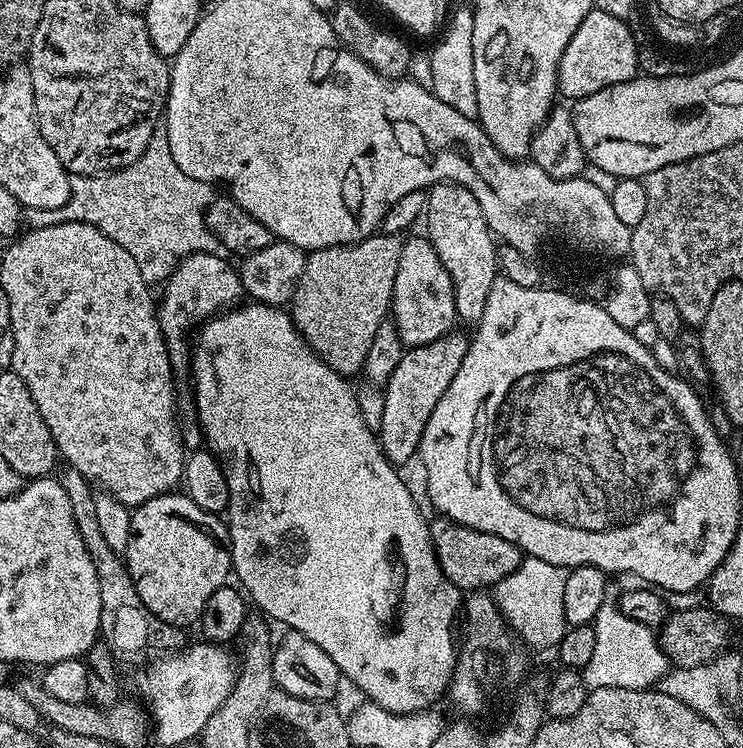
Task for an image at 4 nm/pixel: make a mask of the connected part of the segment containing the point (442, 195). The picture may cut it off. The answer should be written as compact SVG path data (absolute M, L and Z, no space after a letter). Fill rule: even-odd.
M451 182L434 184L428 192L427 220L427 235L454 282L457 317L461 321L465 320L470 326L476 326L486 310L486 298L490 298L492 288L498 282L498 244L492 235L492 231L488 229L488 223L482 214L482 206L478 204L478 198L474 198L474 194L469 189L460 184Z

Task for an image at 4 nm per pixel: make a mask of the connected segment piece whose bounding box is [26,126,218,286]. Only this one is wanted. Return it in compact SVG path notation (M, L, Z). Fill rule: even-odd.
M157 126L146 150L130 166L114 172L105 172L99 176L78 176L72 180L72 196L58 210L38 210L29 208L26 220L32 228L45 228L62 222L86 222L94 225L106 238L114 238L122 250L127 250L138 262L138 270L142 270L142 278L150 286L160 286L168 279L174 267L175 258L193 256L199 252L216 252L218 245L216 236L208 228L204 217L214 199L212 184L190 178L190 174L182 174L178 162L174 162L174 154L170 154L168 134L163 127Z

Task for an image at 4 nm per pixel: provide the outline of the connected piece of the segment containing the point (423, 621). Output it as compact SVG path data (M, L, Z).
M248 302L243 306L233 307L231 310L225 310L218 316L213 316L211 320L207 321L199 329L200 337L197 338L196 344L194 340L194 351L190 356L190 380L196 383L196 416L195 419L200 425L203 443L206 445L207 451L215 456L220 464L220 468L224 471L224 477L228 483L230 490L230 502L226 509L226 523L228 525L228 538L232 546L232 570L235 579L240 579L239 583L242 585L243 591L246 593L247 599L253 605L256 604L261 613L269 621L281 620L285 625L285 629L300 632L305 635L311 642L317 643L333 659L337 664L341 677L345 681L349 680L352 684L357 684L362 691L365 692L367 699L371 703L382 706L388 712L395 712L397 716L408 716L412 712L423 712L431 709L432 704L440 695L449 691L452 683L452 674L456 671L456 661L458 659L458 644L455 644L456 636L452 631L456 628L456 616L458 620L458 613L462 608L462 592L461 589L456 588L450 582L450 578L446 578L446 574L442 570L442 566L436 557L436 550L432 545L432 530L429 521L424 521L424 516L420 513L420 508L416 505L416 500L412 497L410 489L404 485L404 480L399 476L397 465L391 464L389 460L384 457L384 452L380 448L380 442L377 433L370 430L370 426L366 426L362 410L358 406L358 398L356 397L356 388L353 387L345 377L337 374L333 368L326 366L326 362L322 362L322 358L318 358L318 354L312 347L310 347L304 339L300 336L300 331L296 329L296 323L292 321L291 315L283 307L273 306L271 304L257 304L255 302Z

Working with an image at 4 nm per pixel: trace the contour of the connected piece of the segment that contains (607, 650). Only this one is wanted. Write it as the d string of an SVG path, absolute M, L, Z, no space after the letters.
M605 602L594 621L596 641L594 658L582 669L589 689L594 688L646 688L659 685L670 671L670 661L660 649L657 633L642 622L624 617L622 610L612 602Z

